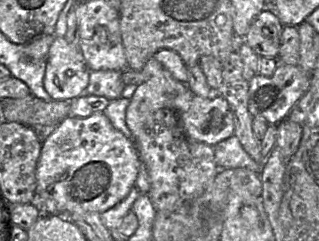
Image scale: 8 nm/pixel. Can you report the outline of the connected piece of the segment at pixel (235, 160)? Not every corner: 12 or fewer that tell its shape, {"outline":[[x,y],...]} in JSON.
{"outline":[[235,135],[213,146],[220,169],[247,168],[263,164],[251,158]]}

